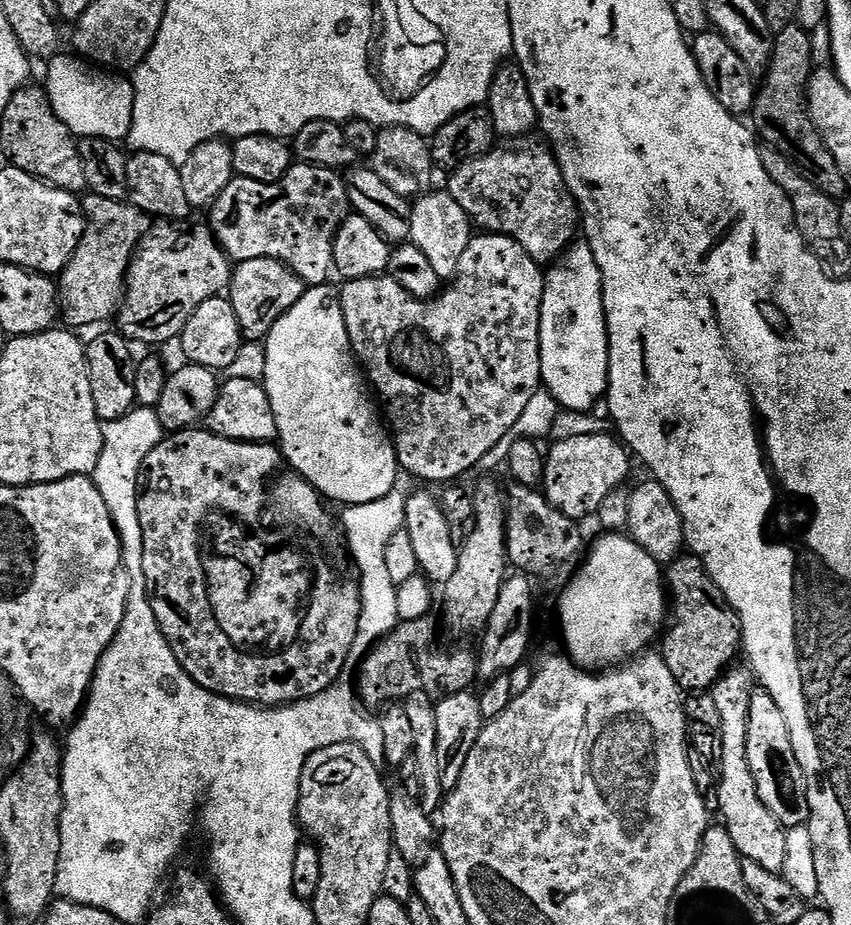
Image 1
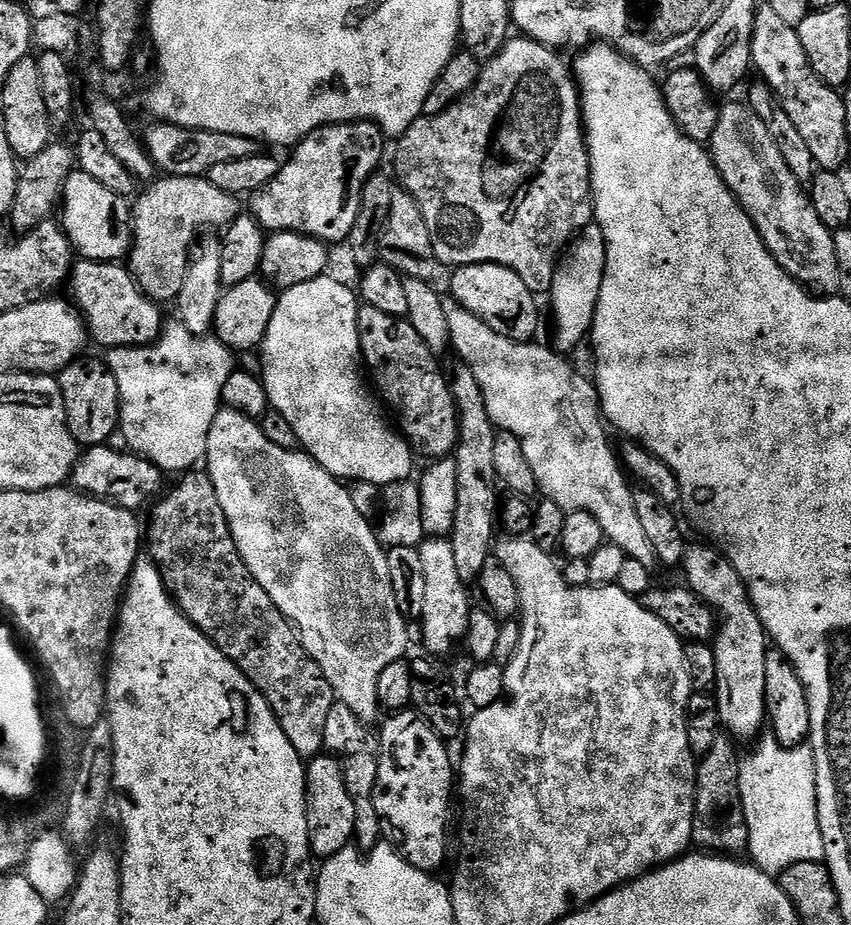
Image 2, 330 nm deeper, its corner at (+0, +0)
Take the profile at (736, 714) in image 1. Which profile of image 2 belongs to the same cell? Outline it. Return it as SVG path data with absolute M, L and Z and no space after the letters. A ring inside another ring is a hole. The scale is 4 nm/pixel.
M689 543L684 550L682 569L687 587L698 594L716 612L718 627L712 649L718 662L718 678L714 695L720 711L721 725L737 741L743 742L761 735L766 724L764 691L766 690L766 654L770 641L762 622L748 597L748 585L744 583L738 570L719 548L711 543Z

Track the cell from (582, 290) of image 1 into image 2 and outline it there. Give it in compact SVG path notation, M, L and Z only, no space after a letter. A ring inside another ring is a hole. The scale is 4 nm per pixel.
M594 222L586 224L564 249L556 266L550 293L552 320L556 323L554 344L561 353L568 354L571 348L576 348L583 340L585 343L589 339L605 270L606 242L602 238L602 230Z

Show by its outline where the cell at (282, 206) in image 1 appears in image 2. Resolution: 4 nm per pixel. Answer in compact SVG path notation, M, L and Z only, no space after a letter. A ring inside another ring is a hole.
M351 120L345 124L327 124L324 128L315 128L305 140L301 140L299 144L291 149L292 157L288 161L285 159L281 163L276 177L270 182L266 182L266 186L262 186L262 190L251 193L251 216L260 223L261 228L268 234L273 232L297 232L303 236L312 236L316 240L322 240L329 246L343 245L347 241L348 235L354 230L354 222L360 219L360 206L364 199L364 183L367 182L369 176L379 169L376 167L379 166L380 159L384 156L384 143L386 143L384 131L377 124L372 124L368 120Z

